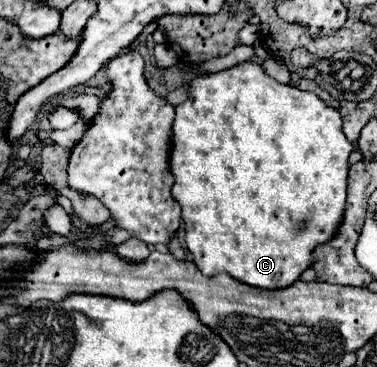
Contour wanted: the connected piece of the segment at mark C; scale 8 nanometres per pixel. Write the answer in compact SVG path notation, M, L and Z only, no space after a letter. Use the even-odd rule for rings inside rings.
M245 62L237 64L229 70L199 76L189 84L189 98L175 108L175 122L173 122L173 152L171 152L171 172L175 178L171 194L181 204L183 224L185 224L185 242L189 252L193 254L193 262L199 266L203 274L219 274L227 272L235 280L255 286L255 288L287 288L299 280L299 276L313 266L313 250L319 244L329 242L343 222L345 214L345 198L347 198L347 172L349 172L349 154L353 152L353 144L345 138L341 130L341 114L333 108L327 108L323 100L319 100L313 92L301 92L291 88L289 84L279 84L271 76L265 74L261 64Z

